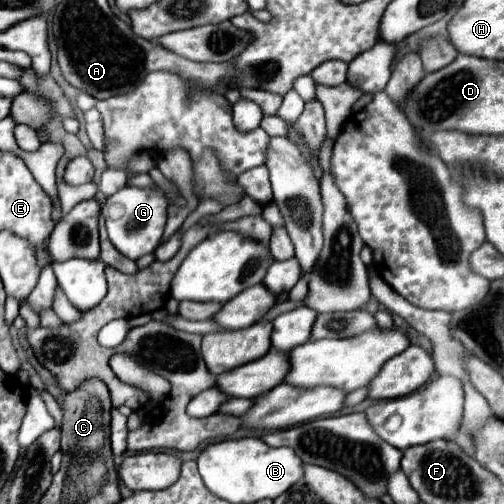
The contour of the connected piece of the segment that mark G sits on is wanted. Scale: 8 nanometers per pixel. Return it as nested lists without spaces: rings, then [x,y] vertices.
[[[125,186],[125,188],[117,190],[113,196],[109,196],[107,202],[103,204],[101,212],[105,216],[107,234],[109,234],[109,240],[113,242],[113,246],[121,254],[129,256],[131,260],[137,260],[139,256],[155,252],[155,248],[159,246],[159,240],[163,236],[163,230],[165,230],[169,204],[171,202],[167,198],[167,192],[159,186],[155,186],[155,188]]]

